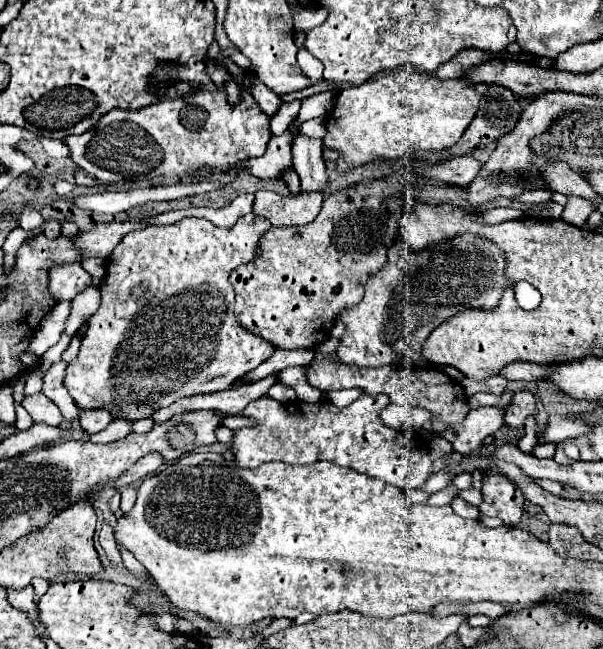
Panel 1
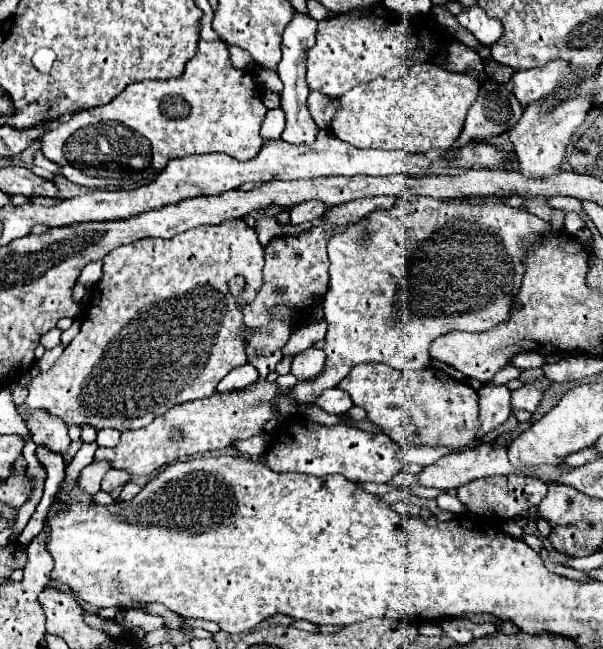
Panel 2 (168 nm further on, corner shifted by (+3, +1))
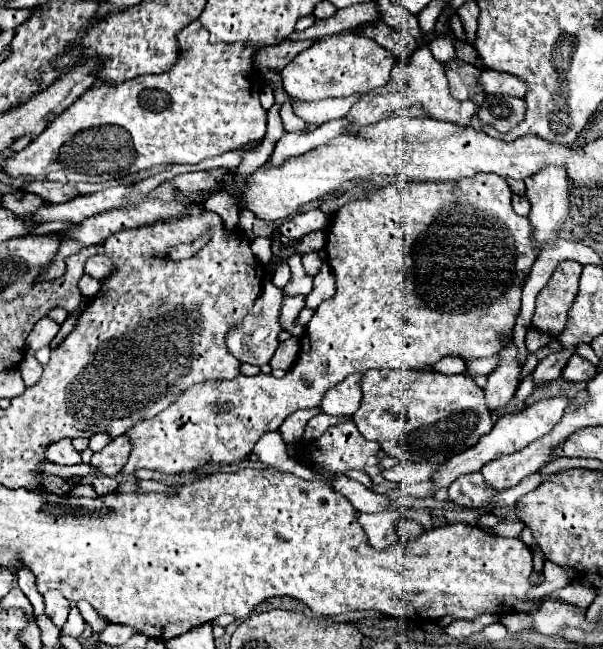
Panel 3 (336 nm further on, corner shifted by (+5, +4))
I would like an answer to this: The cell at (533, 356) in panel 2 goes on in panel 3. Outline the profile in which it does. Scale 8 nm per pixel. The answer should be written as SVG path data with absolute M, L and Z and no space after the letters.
M497 354L475 359L460 375L416 369L368 369L362 375L362 405L352 421L366 439L380 443L380 449L400 463L442 463L476 445L476 441L492 429L486 397L474 383L474 375L489 375L499 361Z

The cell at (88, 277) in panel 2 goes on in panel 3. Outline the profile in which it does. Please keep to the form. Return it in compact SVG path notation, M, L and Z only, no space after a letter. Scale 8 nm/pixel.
M102 251L86 261L86 275L94 277L98 281L104 281L106 277L110 277L114 273L114 269L116 267L112 265L112 261Z

